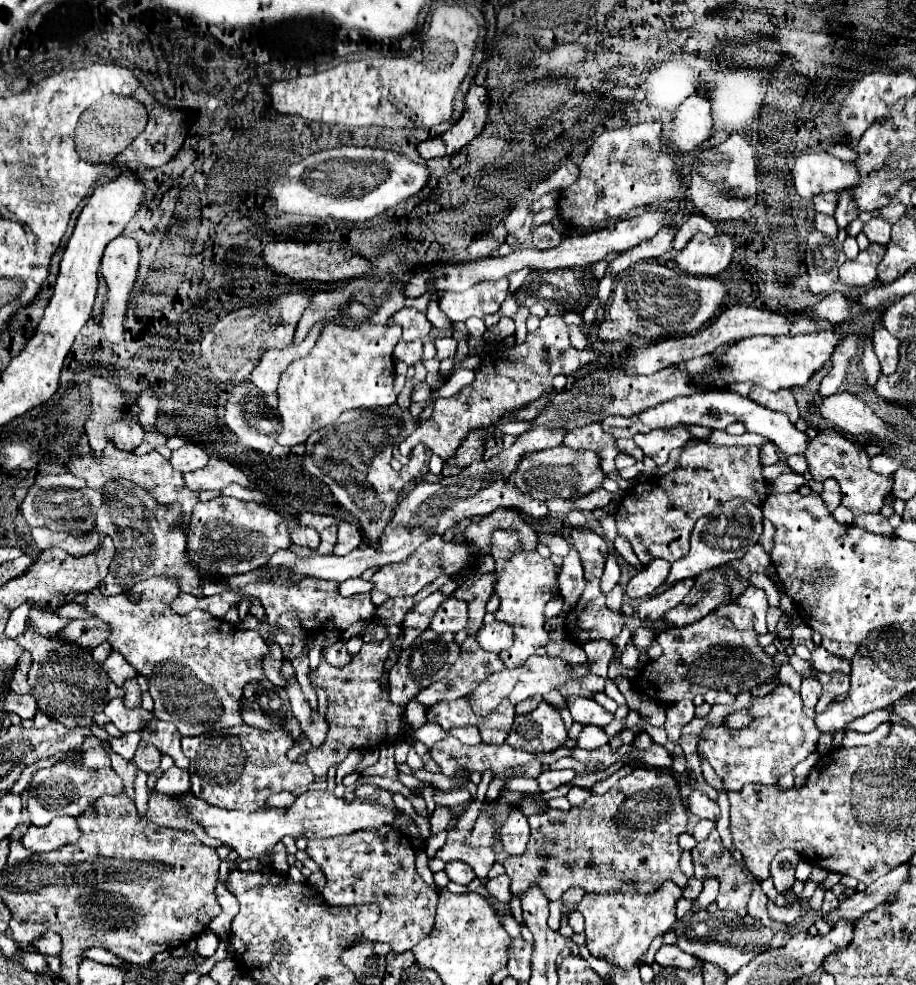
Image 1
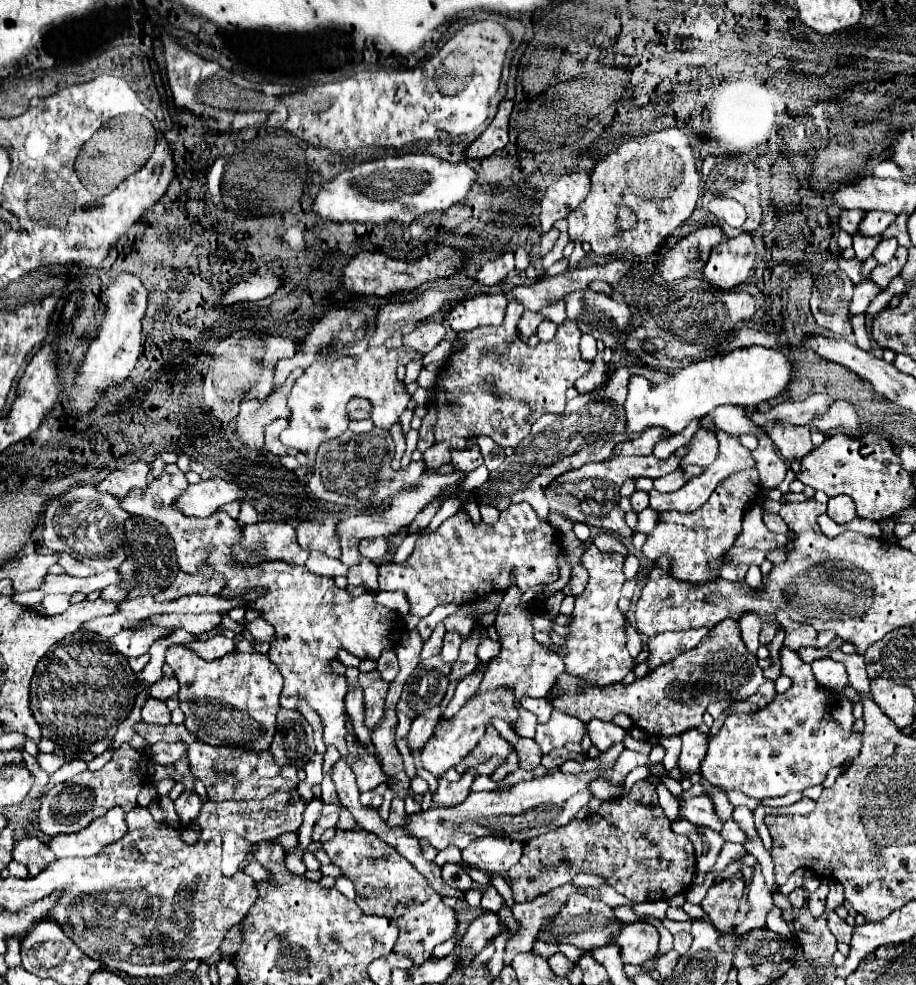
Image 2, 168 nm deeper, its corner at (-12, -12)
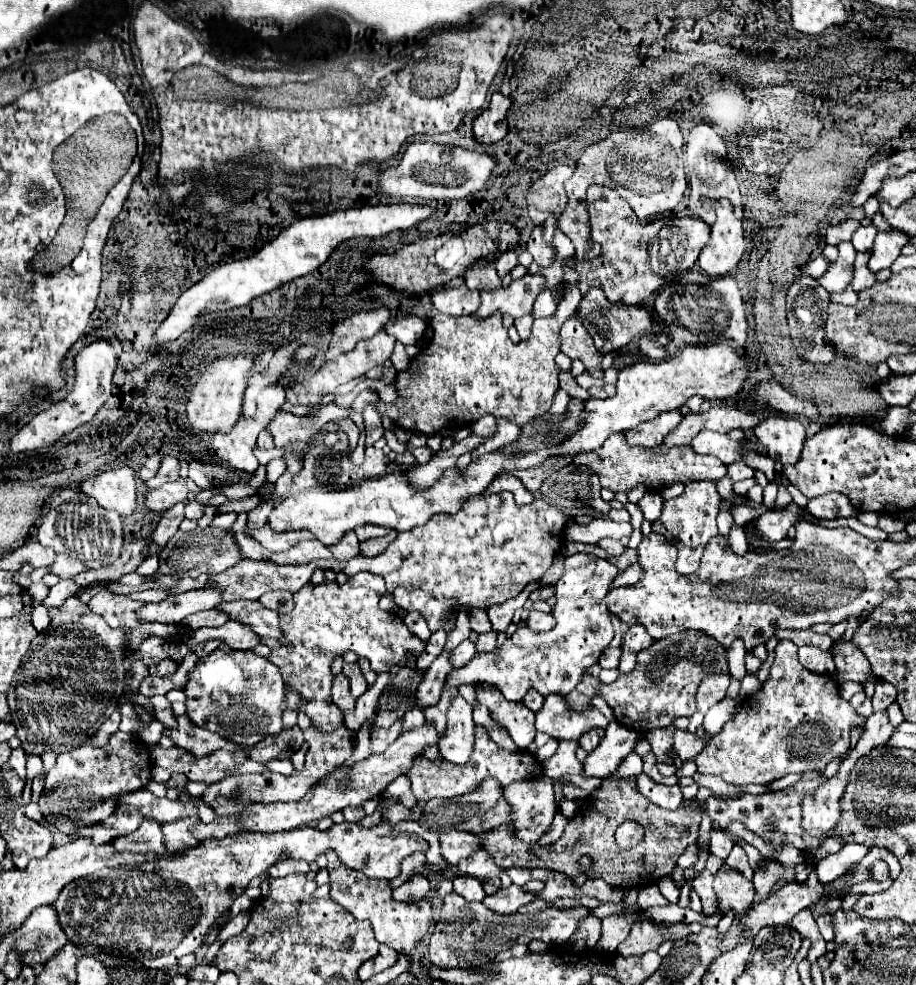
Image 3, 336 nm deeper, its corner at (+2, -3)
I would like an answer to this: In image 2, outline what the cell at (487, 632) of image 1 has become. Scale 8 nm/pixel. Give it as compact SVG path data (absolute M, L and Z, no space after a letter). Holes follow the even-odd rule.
M486 638L486 640L482 640L480 642L480 646L478 646L478 658L480 658L480 662L484 662L484 664L488 664L490 660L494 660L498 654L500 654L500 642L498 640L492 640L492 638Z

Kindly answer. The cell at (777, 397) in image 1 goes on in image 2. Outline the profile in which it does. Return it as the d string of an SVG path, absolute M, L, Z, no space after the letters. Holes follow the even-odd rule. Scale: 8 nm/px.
M770 424L766 426L770 438L774 440L776 448L788 460L804 458L814 446L811 441L810 426L794 426L794 424Z

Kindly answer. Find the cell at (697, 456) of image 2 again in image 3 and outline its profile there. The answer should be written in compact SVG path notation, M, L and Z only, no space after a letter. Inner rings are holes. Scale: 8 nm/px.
M702 431L702 435L696 435L690 445L694 451L698 451L702 455L718 457L724 465L742 461L740 451L760 451L760 445L750 439L732 441L728 435L720 435L714 431Z

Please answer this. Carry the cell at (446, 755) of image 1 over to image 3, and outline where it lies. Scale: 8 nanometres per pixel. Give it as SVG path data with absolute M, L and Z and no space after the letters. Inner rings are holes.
M456 695L448 707L446 733L438 741L440 753L447 761L464 764L472 754L474 740L472 705L464 701L460 695Z

